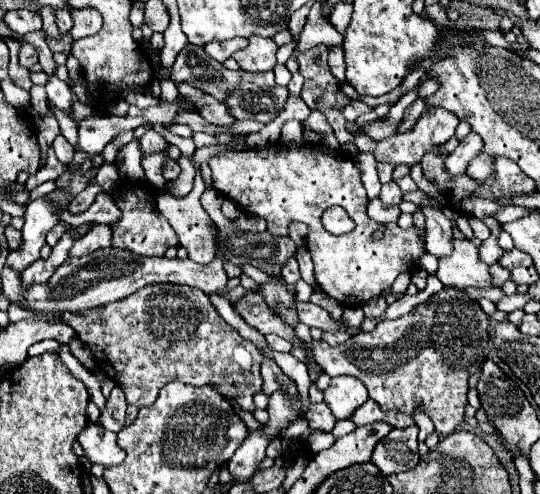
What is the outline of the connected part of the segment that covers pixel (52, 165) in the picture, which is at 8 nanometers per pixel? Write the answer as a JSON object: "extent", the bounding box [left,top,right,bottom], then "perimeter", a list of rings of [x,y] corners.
{"extent":[25,146,67,191],"perimeter":[[[52,146],[47,150],[46,166],[37,171],[37,173],[30,175],[25,183],[25,189],[31,191],[38,185],[44,182],[58,178],[66,169],[67,165],[61,163],[55,156]]]}

